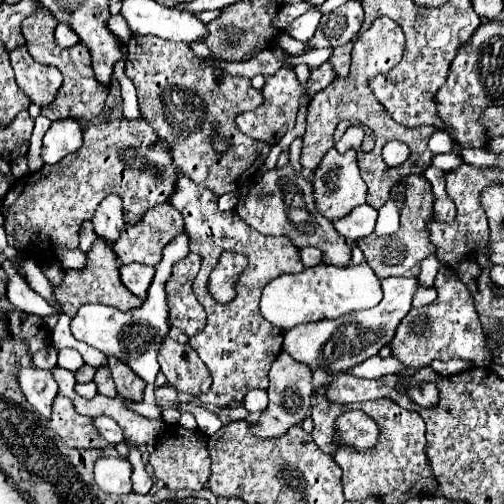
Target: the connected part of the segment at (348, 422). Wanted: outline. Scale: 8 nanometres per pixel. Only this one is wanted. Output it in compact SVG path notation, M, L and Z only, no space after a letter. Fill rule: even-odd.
M349 410L335 420L335 434L339 436L339 444L351 446L357 452L365 452L373 448L379 440L379 428L369 416L361 410Z

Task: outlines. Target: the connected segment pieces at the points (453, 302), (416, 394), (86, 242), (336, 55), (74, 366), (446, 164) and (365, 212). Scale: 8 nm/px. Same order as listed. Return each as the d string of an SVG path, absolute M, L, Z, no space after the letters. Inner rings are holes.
M441 268L435 278L437 298L423 308L413 308L399 324L391 340L391 356L403 362L405 368L417 370L429 366L433 360L469 360L477 366L489 366L489 352L485 352L483 328L473 304L471 290L461 282L457 272L451 268Z
M425 382L425 384L421 384L421 386L409 388L409 396L411 396L413 402L417 402L417 404L421 404L421 406L425 406L425 408L435 406L437 400L439 400L439 394L437 394L435 384L429 384L429 382Z
M91 220L81 224L79 238L81 238L81 242L79 242L79 250L81 250L81 252L87 252L87 250L91 248L93 240L95 240L95 232L93 232L93 224L91 224Z
M356 37L350 41L350 43L345 44L344 46L340 46L333 50L333 54L331 54L331 58L327 60L331 66L333 66L333 70L335 70L335 74L339 76L339 78L347 78L349 76L349 64L351 64L351 51L354 45Z
M71 348L71 350L60 350L58 353L58 364L59 367L65 368L69 371L75 372L81 366L83 366L83 359L80 353ZM70 351L70 352L69 352Z
M449 152L449 154L437 154L437 156L433 156L431 166L439 168L439 170L443 170L443 172L449 172L449 170L457 168L461 162L463 162L463 160L461 160L457 154Z
M361 204L357 210L353 210L347 216L335 220L333 226L341 236L355 242L357 238L363 238L363 236L373 232L375 220L377 220L377 210L369 204Z

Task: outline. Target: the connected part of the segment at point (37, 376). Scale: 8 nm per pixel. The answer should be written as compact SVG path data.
M21 368L19 384L25 392L27 402L45 418L51 416L51 404L57 396L57 382L53 380L49 370L39 368Z

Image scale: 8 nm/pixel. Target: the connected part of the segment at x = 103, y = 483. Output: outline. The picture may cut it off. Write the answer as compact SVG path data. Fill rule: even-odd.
M99 458L95 462L95 482L107 494L129 494L131 492L133 466L127 458Z

